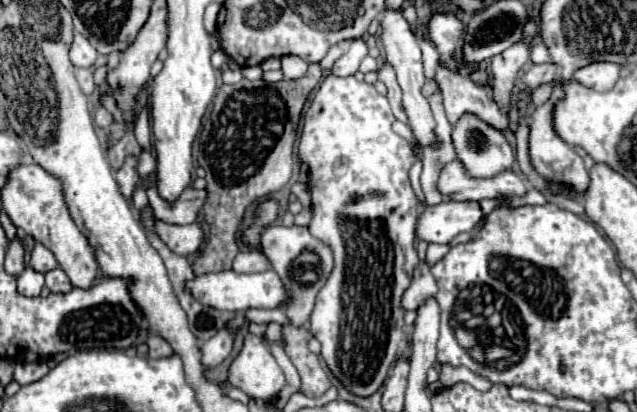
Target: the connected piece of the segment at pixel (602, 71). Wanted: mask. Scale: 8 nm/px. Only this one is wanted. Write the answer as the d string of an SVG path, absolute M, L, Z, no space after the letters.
M590 63L574 71L574 79L596 91L610 91L618 79L620 65L616 63Z

